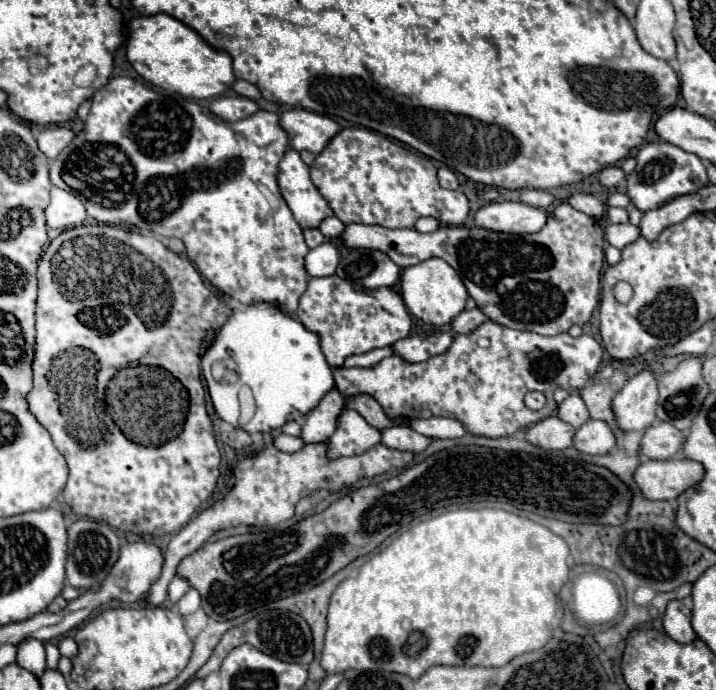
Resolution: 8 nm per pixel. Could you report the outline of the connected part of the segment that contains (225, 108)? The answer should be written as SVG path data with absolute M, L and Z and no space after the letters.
M221 95L211 103L211 113L219 115L225 121L239 121L259 111L259 105L253 99L241 95Z

